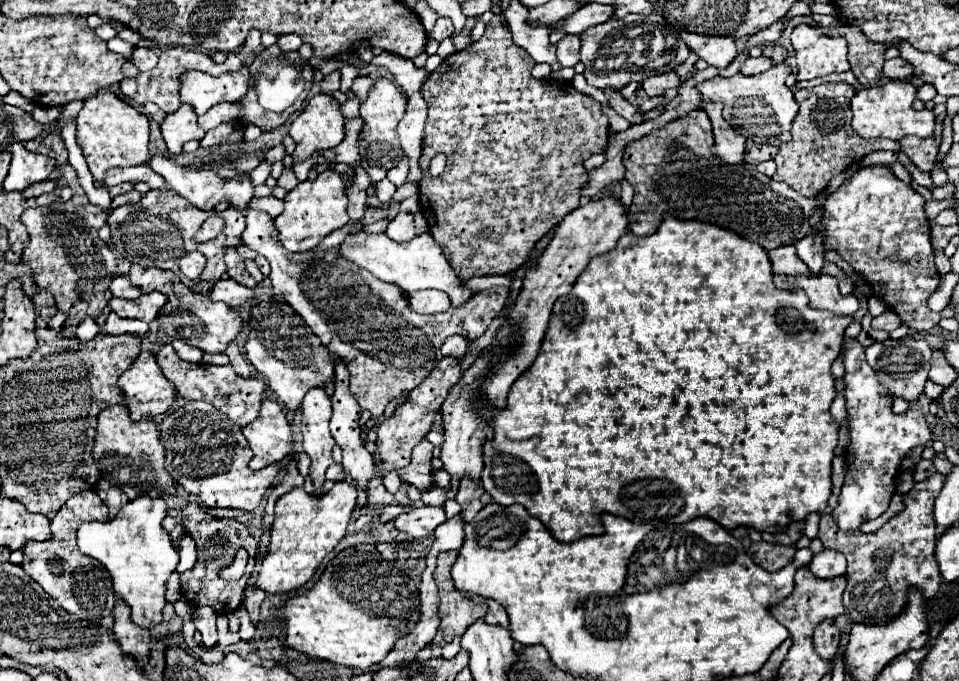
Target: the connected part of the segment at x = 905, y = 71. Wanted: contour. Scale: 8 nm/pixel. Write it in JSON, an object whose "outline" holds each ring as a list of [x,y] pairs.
{"outline":[[[893,58],[893,60],[887,60],[885,62],[883,76],[885,78],[891,78],[891,80],[911,78],[913,76],[913,66],[907,60],[903,60],[903,58]]]}

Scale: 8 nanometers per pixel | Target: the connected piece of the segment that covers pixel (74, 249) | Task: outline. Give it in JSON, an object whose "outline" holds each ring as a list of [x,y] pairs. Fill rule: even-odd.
{"outline":[[[51,206],[25,210],[21,216],[21,222],[27,226],[27,232],[31,238],[29,246],[23,250],[23,262],[27,262],[29,268],[33,270],[37,286],[41,290],[49,290],[55,296],[59,310],[65,310],[71,316],[81,316],[81,318],[89,316],[93,320],[99,318],[107,302],[113,298],[113,294],[109,292],[101,294],[101,282],[103,280],[111,282],[115,276],[119,276],[119,268],[117,268],[117,258],[113,250],[99,238],[97,230],[91,228],[83,216],[73,212],[59,212],[59,210],[53,210]]]}

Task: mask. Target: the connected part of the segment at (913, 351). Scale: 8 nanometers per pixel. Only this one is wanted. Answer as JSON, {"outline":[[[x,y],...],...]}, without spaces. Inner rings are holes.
{"outline":[[[887,338],[885,342],[875,342],[873,346],[867,348],[867,362],[877,372],[879,382],[883,386],[887,386],[893,392],[893,396],[903,396],[909,402],[913,402],[915,398],[919,398],[919,394],[923,392],[923,386],[927,382],[931,352],[933,350],[925,340],[915,340],[915,338],[891,340],[891,338]]]}

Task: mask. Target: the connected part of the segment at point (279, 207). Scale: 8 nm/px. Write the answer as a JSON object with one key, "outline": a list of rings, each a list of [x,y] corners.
{"outline":[[[269,196],[269,198],[251,198],[249,202],[249,208],[255,208],[255,210],[265,210],[271,218],[279,216],[283,212],[283,202],[277,200],[275,196]]]}

